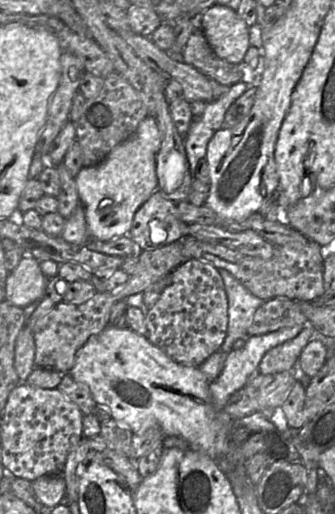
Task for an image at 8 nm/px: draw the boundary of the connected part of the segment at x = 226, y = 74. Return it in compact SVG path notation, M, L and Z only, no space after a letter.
M201 28L189 37L181 54L181 61L222 85L232 86L242 78L242 62L233 64L219 58Z

